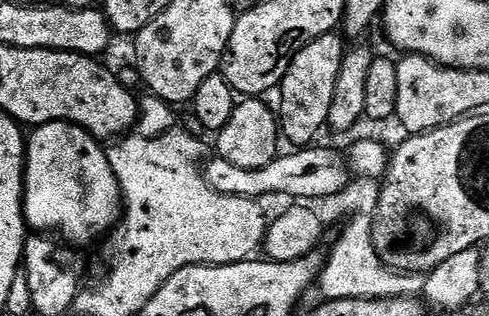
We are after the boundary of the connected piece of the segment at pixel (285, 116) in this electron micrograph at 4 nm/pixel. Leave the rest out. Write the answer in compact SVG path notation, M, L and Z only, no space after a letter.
M337 34L321 35L312 41L292 61L288 73L280 84L282 111L280 107L280 131L290 145L310 145L327 126L328 109L332 105L332 92L336 90L336 73L340 73L344 46Z

